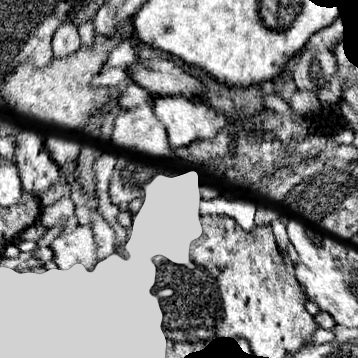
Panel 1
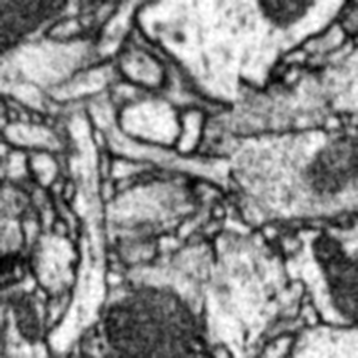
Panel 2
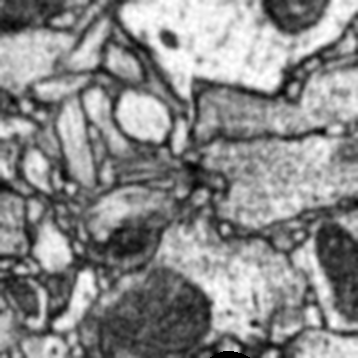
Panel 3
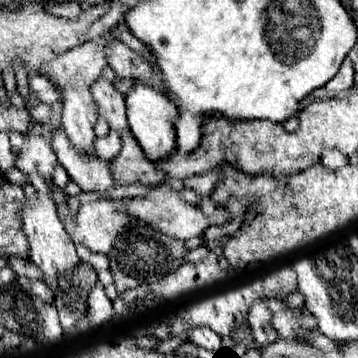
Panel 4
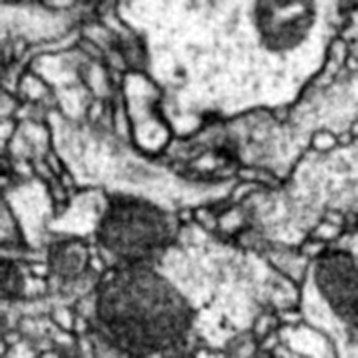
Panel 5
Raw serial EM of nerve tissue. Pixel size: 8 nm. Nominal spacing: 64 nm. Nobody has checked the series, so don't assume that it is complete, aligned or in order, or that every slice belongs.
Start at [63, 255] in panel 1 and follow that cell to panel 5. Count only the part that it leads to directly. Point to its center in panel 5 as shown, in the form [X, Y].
[29, 198]

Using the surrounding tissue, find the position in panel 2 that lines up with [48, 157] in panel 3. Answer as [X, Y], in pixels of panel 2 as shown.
[51, 156]

